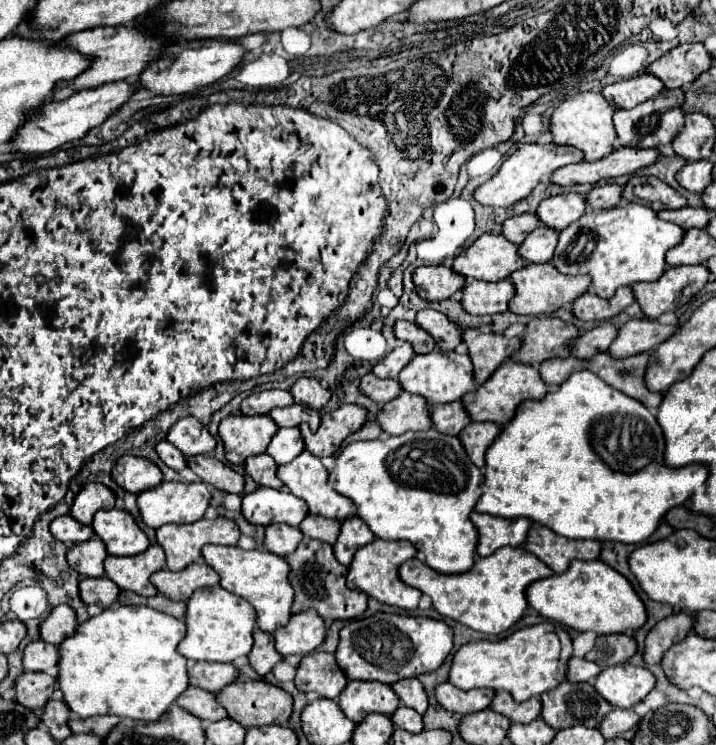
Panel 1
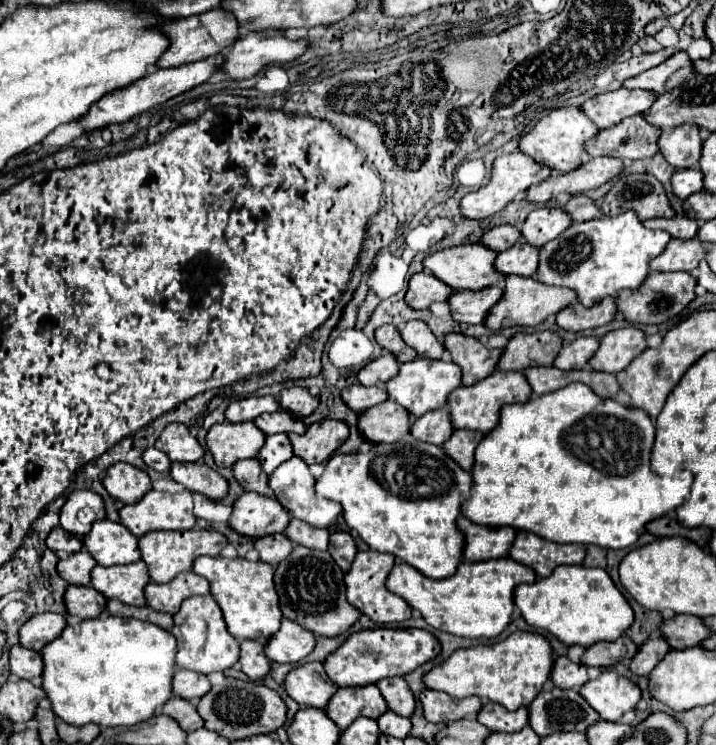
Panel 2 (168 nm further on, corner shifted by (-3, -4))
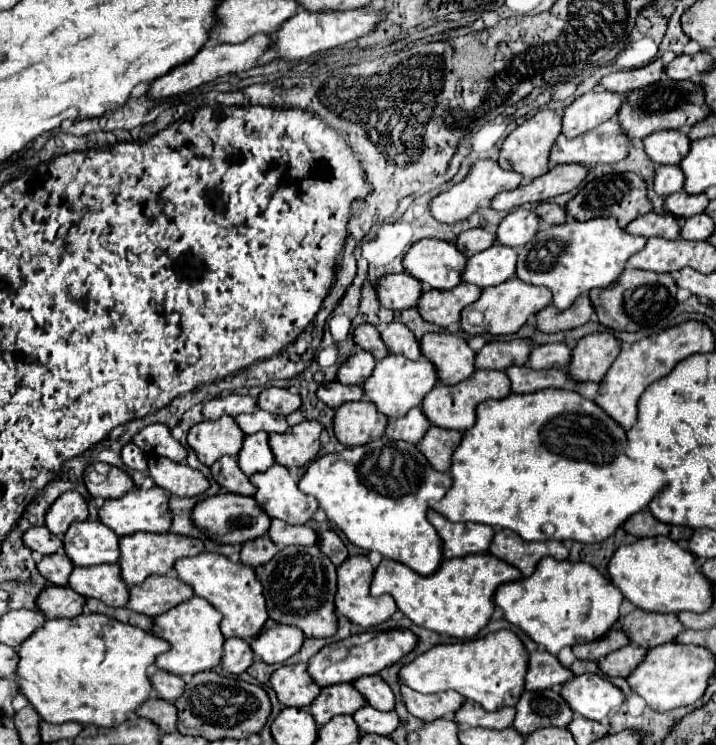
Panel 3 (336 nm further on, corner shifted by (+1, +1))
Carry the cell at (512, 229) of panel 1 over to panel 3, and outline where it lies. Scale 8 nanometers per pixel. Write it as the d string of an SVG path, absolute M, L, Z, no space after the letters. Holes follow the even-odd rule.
M472 228L472 230L468 230L468 232L458 234L458 238L454 240L454 246L456 246L464 256L478 254L478 252L486 250L490 244L494 244L494 234L486 232L484 228Z

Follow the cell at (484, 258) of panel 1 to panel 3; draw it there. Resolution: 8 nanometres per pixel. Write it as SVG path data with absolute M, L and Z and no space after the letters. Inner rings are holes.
M420 240L402 258L404 272L436 290L450 290L460 284L458 274L466 266L466 256L452 242Z

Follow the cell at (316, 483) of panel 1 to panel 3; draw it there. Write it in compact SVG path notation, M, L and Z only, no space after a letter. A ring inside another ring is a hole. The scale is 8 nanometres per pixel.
M280 464L270 466L266 472L252 474L250 482L256 486L254 500L270 518L288 524L306 524L318 510L318 502L302 494L288 468Z

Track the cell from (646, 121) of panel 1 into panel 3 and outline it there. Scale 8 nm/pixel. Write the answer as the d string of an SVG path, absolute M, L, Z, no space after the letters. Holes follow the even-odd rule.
M612 118L572 140L560 134L550 150L550 164L614 164L628 156L628 146L630 140L622 134L616 118Z

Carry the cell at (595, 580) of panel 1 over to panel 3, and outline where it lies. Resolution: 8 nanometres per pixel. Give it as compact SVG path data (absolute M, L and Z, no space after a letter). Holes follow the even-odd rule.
M552 556L542 558L530 578L502 584L494 592L494 604L502 608L504 618L550 654L558 654L564 646L598 640L620 616L618 610L622 600L622 592L594 566L584 562L574 564L568 560L560 562Z

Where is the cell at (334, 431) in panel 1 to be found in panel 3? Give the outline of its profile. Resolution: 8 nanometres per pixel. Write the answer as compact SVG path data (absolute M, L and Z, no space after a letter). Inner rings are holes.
M306 420L284 434L270 434L268 444L276 464L282 464L286 468L310 464L320 450L320 432L322 424L318 424L316 420Z

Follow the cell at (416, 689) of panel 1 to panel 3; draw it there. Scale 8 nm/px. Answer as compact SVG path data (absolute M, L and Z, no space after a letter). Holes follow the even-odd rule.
M370 676L370 678L358 678L358 682L352 682L354 688L366 698L366 702L380 710L380 712L390 712L394 710L394 694L390 690L390 686L386 682L382 682L382 678Z

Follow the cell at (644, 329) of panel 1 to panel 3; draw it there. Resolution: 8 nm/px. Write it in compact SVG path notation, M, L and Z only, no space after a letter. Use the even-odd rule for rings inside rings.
M594 332L578 340L568 364L568 376L576 382L600 382L614 358L620 354L620 342L610 332Z

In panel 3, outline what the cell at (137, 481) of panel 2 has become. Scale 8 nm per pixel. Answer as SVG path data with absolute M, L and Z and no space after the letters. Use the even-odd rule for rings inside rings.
M94 462L84 470L84 484L92 498L118 498L134 488L124 470L102 462Z

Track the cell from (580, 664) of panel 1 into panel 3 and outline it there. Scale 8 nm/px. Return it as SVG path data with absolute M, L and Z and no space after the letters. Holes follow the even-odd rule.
M536 650L530 654L528 660L528 674L526 674L526 684L524 690L546 690L552 686L560 686L574 678L574 674L564 668L558 658L546 650Z

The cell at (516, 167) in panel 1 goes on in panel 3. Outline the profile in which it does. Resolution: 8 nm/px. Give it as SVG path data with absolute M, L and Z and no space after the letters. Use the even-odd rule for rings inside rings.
M488 158L478 160L478 162L472 164L470 172L466 174L466 178L464 178L462 182L454 184L452 188L440 192L438 196L434 196L434 198L430 200L430 204L428 204L428 206L430 206L430 214L432 214L438 222L442 222L442 224L454 224L454 222L458 222L458 220L468 218L478 206L490 202L490 198L494 198L498 192L514 190L520 182L522 182L522 178L518 178L518 174L510 174L510 172L502 170L496 160L488 160Z

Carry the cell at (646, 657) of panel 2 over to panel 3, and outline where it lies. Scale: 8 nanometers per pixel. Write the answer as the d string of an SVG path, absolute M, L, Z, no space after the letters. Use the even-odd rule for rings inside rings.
M628 644L622 650L616 650L616 652L608 654L606 658L602 658L598 662L598 668L606 676L622 676L622 678L626 678L626 676L632 674L634 666L638 666L638 662L642 662L646 652L648 650L642 650L640 646Z

